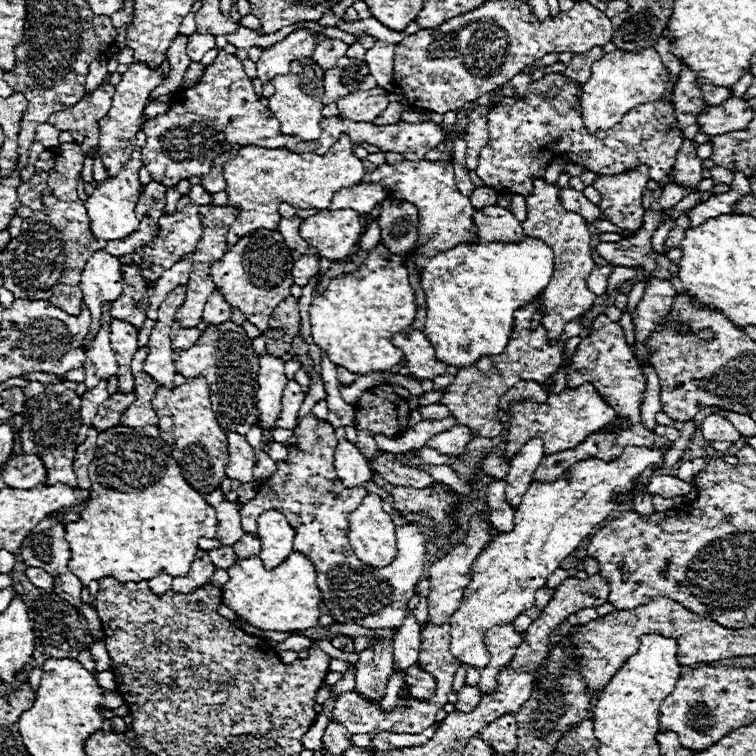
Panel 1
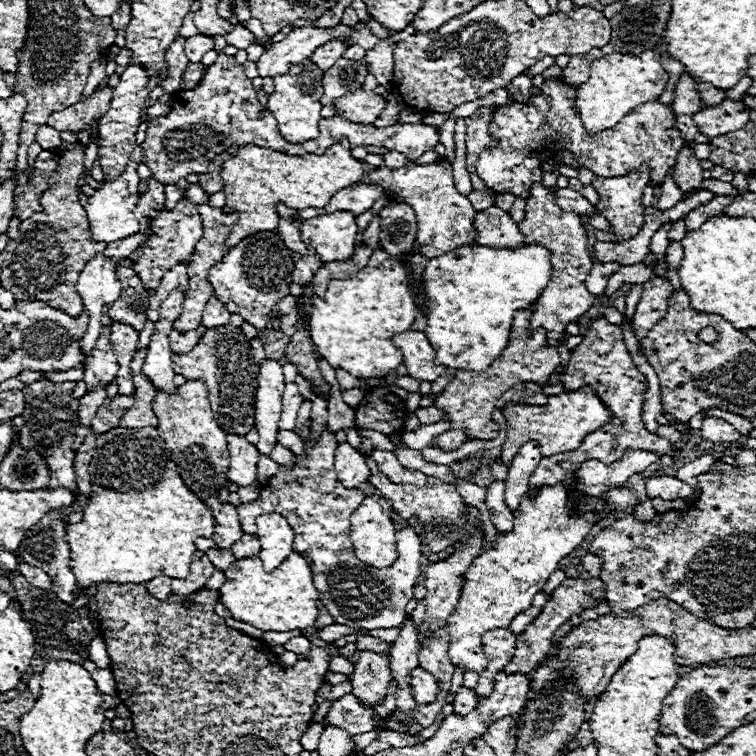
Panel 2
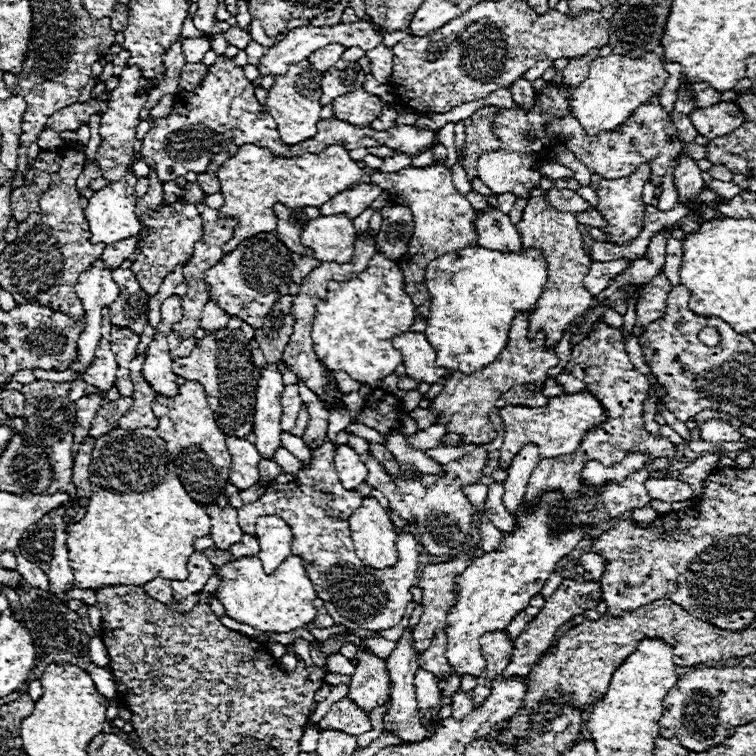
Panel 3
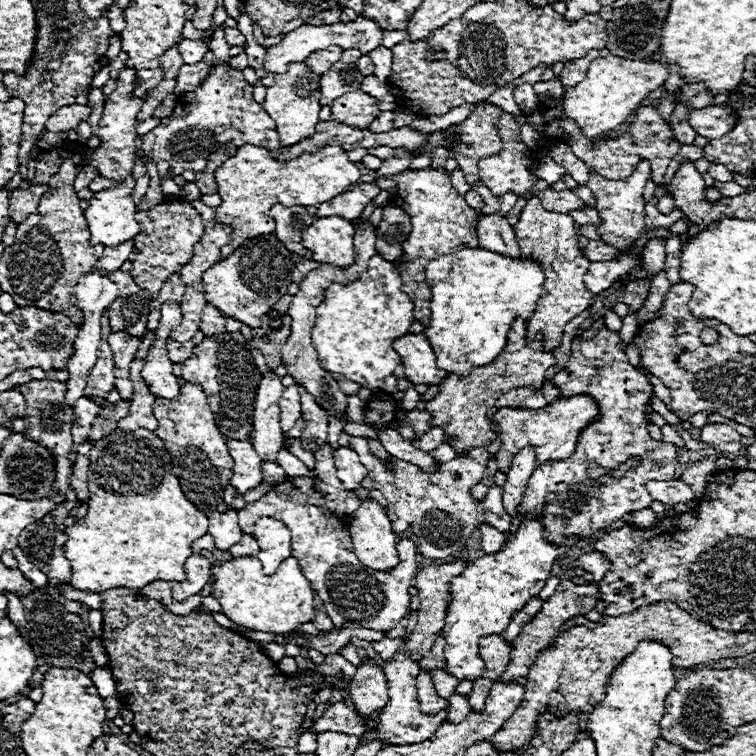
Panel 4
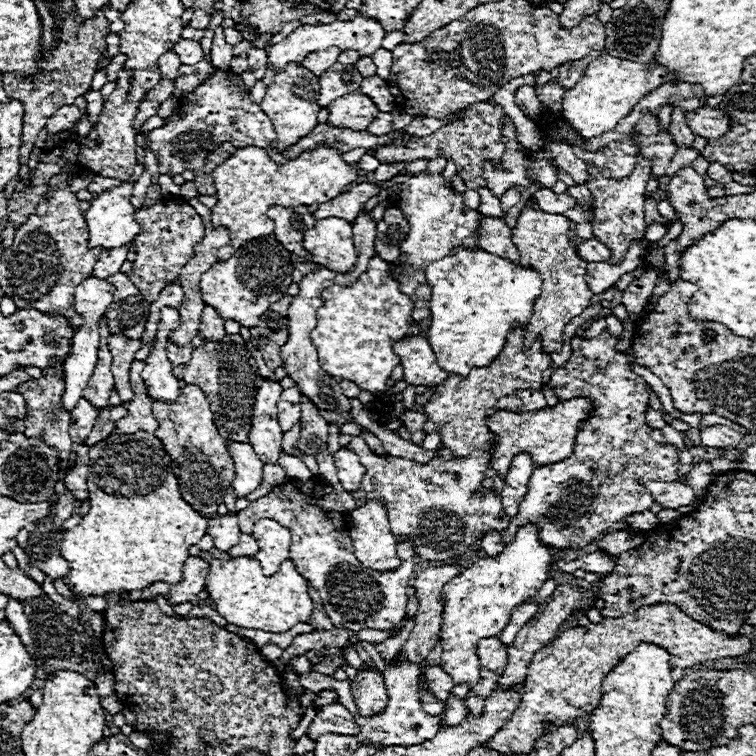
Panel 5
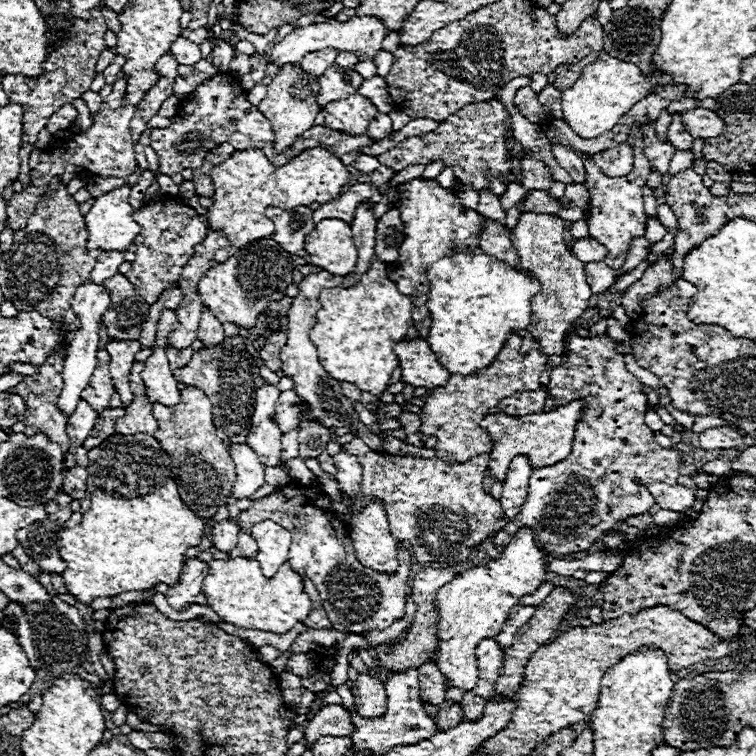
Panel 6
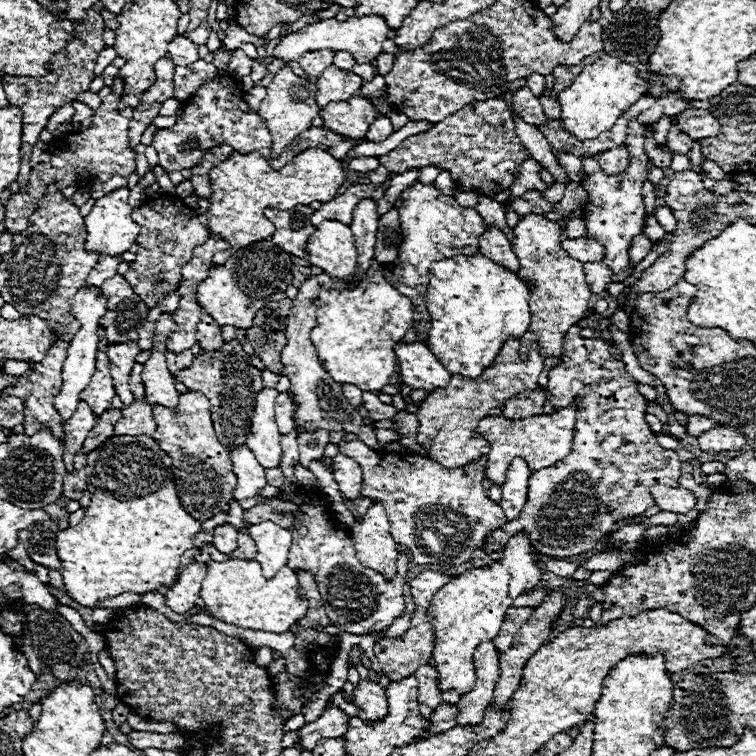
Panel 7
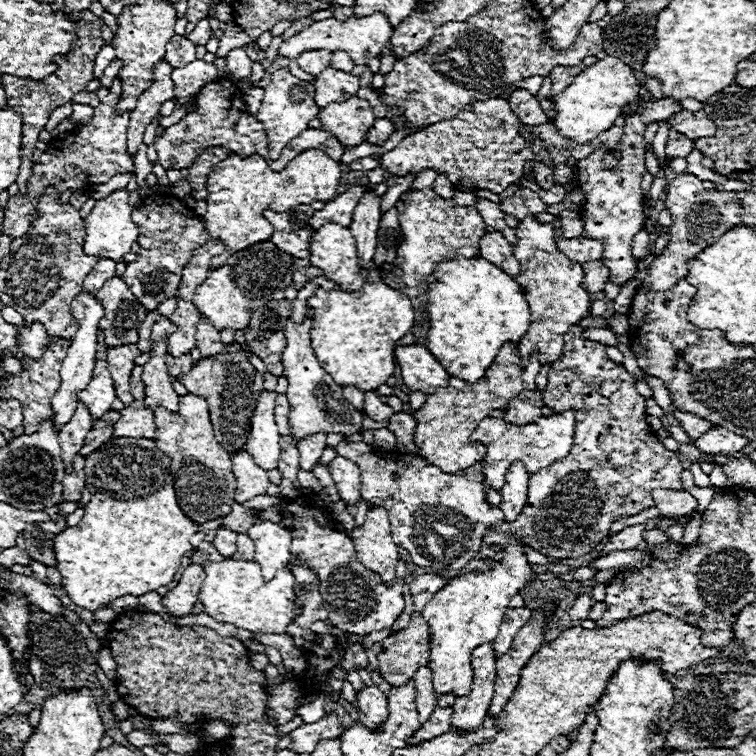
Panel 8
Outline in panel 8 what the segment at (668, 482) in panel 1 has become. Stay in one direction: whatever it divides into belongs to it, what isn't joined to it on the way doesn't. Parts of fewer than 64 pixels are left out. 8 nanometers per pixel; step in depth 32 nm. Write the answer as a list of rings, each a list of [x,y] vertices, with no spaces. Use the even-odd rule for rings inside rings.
[[[654,490],[652,498],[656,502],[656,508],[660,512],[660,516],[688,516],[696,510],[696,498],[686,492],[686,490],[678,490],[678,492],[670,492],[670,490]]]

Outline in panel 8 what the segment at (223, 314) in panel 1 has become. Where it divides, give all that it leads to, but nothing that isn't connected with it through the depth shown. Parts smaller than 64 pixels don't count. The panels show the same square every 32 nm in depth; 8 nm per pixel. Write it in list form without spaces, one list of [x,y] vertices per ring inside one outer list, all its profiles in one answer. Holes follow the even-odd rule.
[[[200,318],[198,322],[198,332],[196,332],[196,348],[200,350],[202,358],[212,358],[216,354],[222,352],[222,340],[220,340],[220,332],[204,318]]]

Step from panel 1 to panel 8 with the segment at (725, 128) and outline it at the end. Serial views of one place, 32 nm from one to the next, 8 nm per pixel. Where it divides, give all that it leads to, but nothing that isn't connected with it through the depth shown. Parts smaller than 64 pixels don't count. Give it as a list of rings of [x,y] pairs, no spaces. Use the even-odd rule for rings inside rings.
[[[676,112],[668,118],[668,126],[674,128],[676,132],[682,132],[684,136],[688,136],[690,140],[694,138],[702,138],[702,136],[712,136],[714,134],[714,122],[702,112]]]

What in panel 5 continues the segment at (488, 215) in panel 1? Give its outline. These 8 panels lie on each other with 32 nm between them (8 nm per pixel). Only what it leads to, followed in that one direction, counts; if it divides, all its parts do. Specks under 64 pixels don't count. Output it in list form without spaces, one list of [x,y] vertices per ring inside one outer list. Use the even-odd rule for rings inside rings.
[[[482,218],[480,224],[480,248],[494,254],[502,256],[504,260],[510,260],[512,264],[518,264],[518,250],[512,242],[512,228],[500,220],[500,218]]]

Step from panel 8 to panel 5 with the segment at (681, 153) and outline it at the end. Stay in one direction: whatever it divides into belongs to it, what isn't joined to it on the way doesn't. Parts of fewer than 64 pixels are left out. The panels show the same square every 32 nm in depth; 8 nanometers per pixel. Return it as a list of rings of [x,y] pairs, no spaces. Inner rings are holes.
[[[678,108],[674,110],[668,132],[674,144],[678,144],[678,148],[690,148],[694,142],[694,134],[690,132],[690,128],[686,128],[686,122],[684,122],[684,110],[678,110]]]

